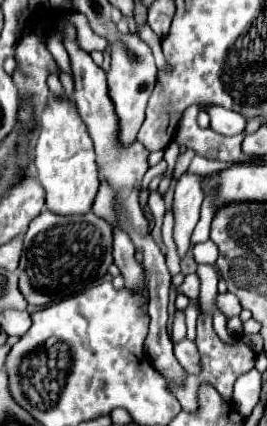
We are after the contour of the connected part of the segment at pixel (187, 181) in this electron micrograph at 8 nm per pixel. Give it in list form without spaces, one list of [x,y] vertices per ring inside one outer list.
[[[182,175],[174,189],[174,243],[180,257],[184,257],[190,249],[190,235],[200,217],[200,205],[204,201],[200,179],[200,175]]]

